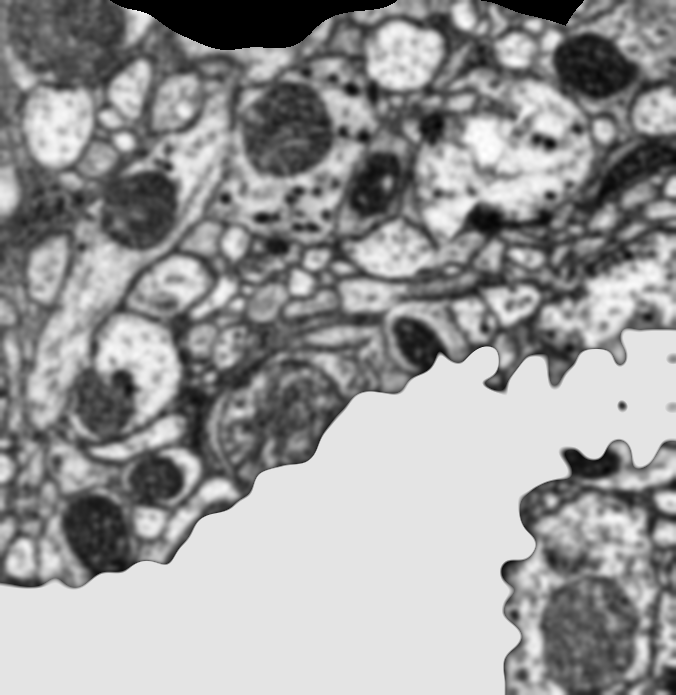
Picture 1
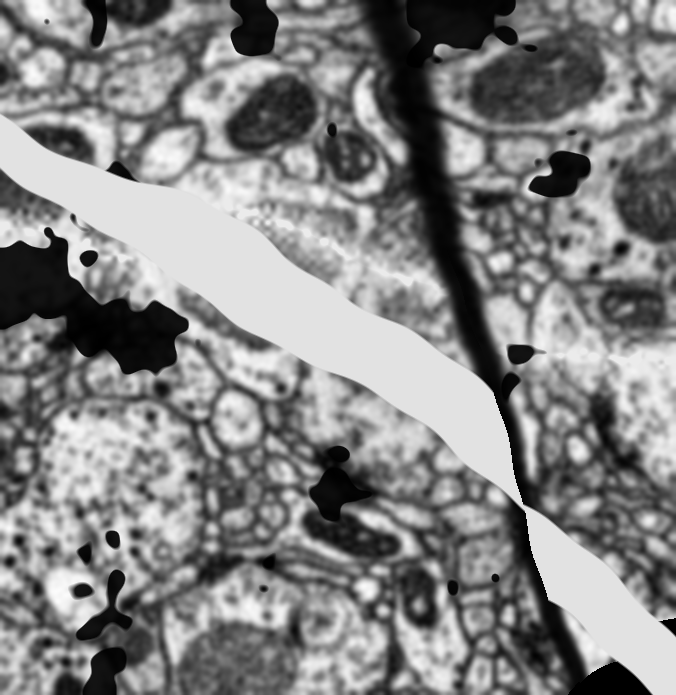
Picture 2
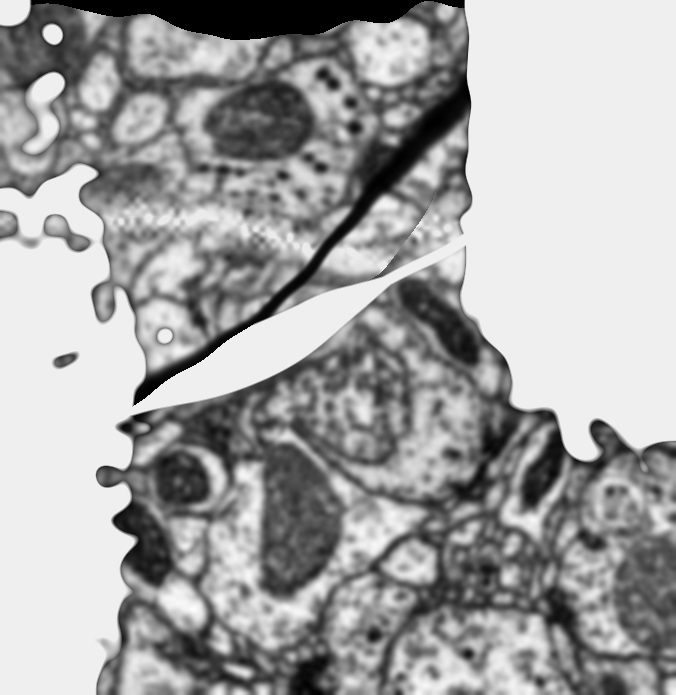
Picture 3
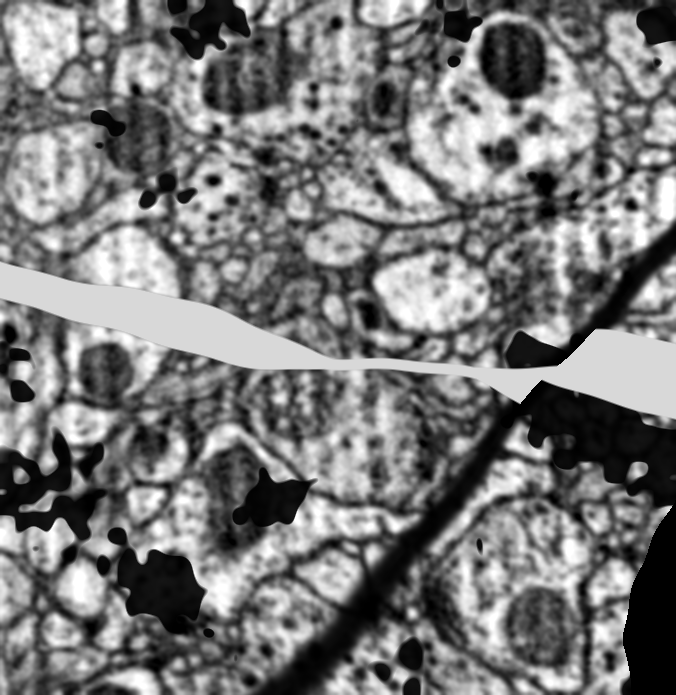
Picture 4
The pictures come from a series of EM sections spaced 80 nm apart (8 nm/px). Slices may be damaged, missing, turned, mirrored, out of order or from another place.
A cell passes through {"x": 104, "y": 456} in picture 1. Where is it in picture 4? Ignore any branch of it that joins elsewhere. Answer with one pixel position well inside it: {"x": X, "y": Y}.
{"x": 73, "y": 424}

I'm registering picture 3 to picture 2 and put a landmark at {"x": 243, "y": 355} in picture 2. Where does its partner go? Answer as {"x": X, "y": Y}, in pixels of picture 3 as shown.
{"x": 353, "y": 549}

